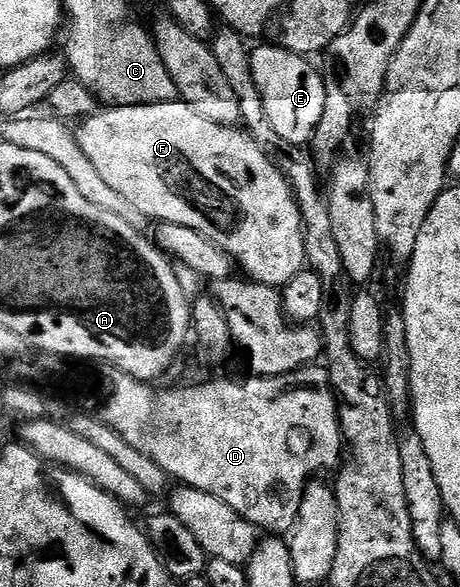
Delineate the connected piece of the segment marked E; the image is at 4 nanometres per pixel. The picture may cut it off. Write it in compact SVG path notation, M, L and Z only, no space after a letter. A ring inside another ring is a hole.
M259 47L251 51L253 81L261 93L267 120L271 128L285 141L303 147L315 137L315 130L325 113L327 80L324 72L314 67L310 58L298 55L284 47Z

